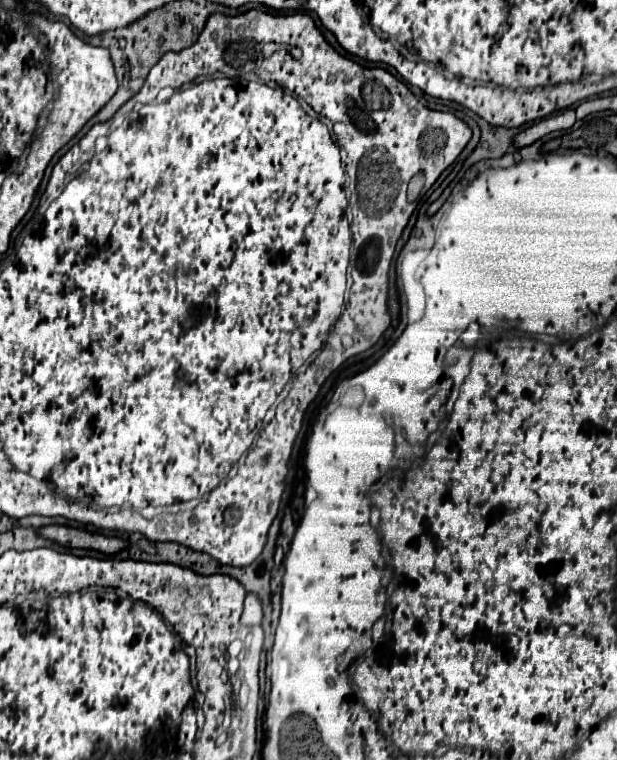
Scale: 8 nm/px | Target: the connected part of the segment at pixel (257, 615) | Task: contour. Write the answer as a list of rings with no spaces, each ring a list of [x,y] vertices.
[[[247,593],[245,597],[245,611],[243,611],[243,623],[245,625],[259,625],[263,619],[263,611],[261,611],[261,601],[255,593]]]

